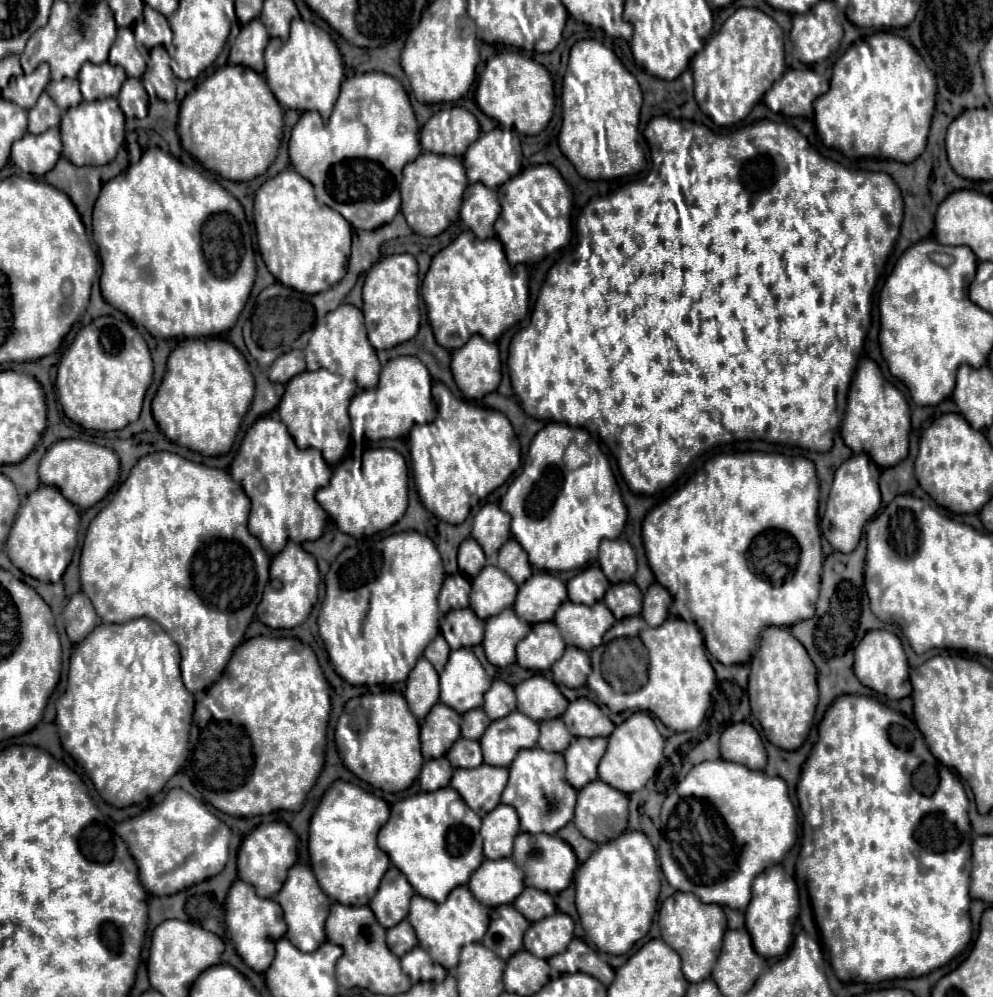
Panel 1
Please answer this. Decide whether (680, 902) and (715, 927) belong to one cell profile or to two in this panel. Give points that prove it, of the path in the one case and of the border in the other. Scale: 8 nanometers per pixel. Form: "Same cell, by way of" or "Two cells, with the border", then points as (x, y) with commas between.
Same cell, by way of (692, 925), (701, 925), (708, 934), (715, 931)

